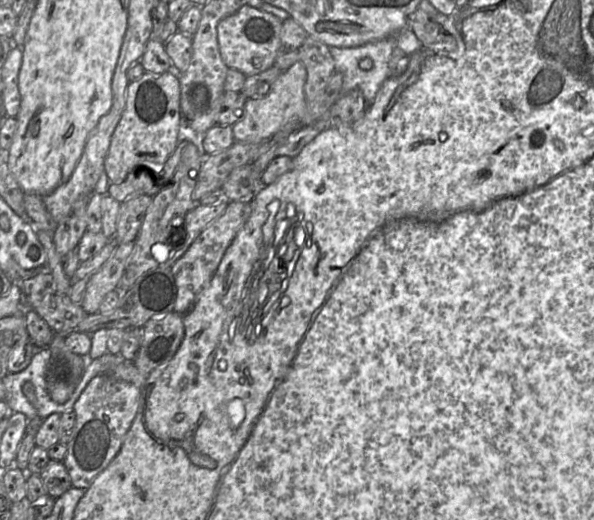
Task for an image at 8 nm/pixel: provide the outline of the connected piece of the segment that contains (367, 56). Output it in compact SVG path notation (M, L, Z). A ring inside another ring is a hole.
M409 28L401 29L394 36L360 46L330 46L329 52L335 63L335 71L339 71L343 77L340 94L345 94L351 90L359 90L368 106L386 80L398 77L406 71L412 55L421 48L421 42Z

